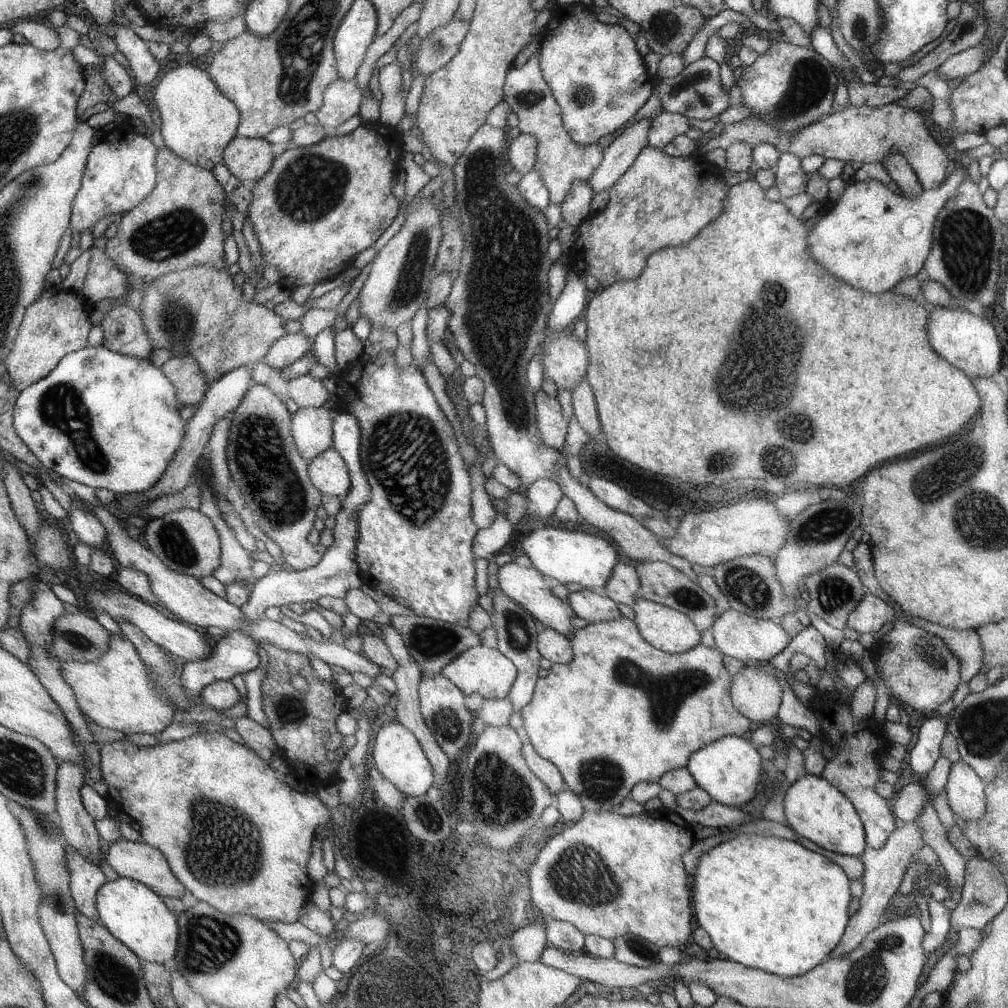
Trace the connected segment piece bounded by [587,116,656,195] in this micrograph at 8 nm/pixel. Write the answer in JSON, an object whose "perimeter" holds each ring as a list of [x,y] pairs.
{"perimeter":[[[656,116],[632,122],[624,128],[622,134],[615,136],[614,142],[604,149],[604,158],[598,170],[587,180],[594,195],[602,190],[609,190],[620,180],[649,145],[650,126]]]}

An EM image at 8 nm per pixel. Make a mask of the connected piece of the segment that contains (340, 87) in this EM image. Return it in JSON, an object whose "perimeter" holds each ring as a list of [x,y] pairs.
{"perimeter":[[[354,78],[352,80],[334,80],[325,92],[325,103],[315,112],[318,122],[328,128],[331,133],[340,124],[348,121],[354,114],[358,114],[362,102],[360,85]]]}

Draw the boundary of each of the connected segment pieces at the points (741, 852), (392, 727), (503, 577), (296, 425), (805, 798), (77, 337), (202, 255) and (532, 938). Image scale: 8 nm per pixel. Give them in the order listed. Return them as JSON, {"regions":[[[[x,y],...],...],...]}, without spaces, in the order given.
{"regions":[[[[740,834],[708,852],[696,864],[692,884],[694,916],[728,960],[778,976],[795,977],[812,971],[826,960],[841,942],[848,927],[848,876],[835,862],[781,837]]],[[[397,721],[384,725],[376,733],[374,738],[374,767],[380,771],[380,774],[398,786],[401,792],[409,796],[423,795],[430,790],[430,787],[436,785],[437,777],[426,753],[420,748],[420,742],[406,726]]],[[[511,561],[499,567],[498,582],[499,589],[508,598],[512,598],[514,602],[522,604],[530,614],[534,615],[541,627],[550,627],[556,630],[556,632],[567,636],[570,636],[571,632],[574,631],[571,624],[571,619],[576,617],[574,610],[570,608],[567,600],[561,600],[553,594],[550,587],[544,581],[543,574],[538,572],[536,567],[527,568]]],[[[300,407],[292,416],[292,436],[307,461],[332,446],[332,416],[324,407]]],[[[806,773],[793,785],[786,788],[783,800],[788,825],[799,836],[806,837],[823,849],[852,856],[866,850],[864,828],[857,807],[835,785],[821,775]]],[[[57,289],[46,290],[42,298],[28,308],[14,350],[6,360],[14,387],[24,392],[26,388],[48,378],[66,356],[90,347],[88,336],[95,327],[90,321],[93,306],[93,303],[79,299],[74,293]]],[[[164,146],[164,148],[158,150],[157,183],[154,190],[146,200],[142,200],[136,208],[133,208],[126,216],[121,218],[121,223],[118,224],[119,231],[112,239],[108,240],[108,256],[116,260],[116,264],[118,264],[129,277],[142,278],[142,280],[148,284],[154,282],[154,280],[160,278],[160,276],[166,276],[166,274],[174,272],[174,270],[182,272],[182,270],[194,268],[194,266],[210,266],[210,268],[216,268],[216,270],[226,271],[228,264],[226,264],[226,268],[224,268],[224,262],[222,262],[222,260],[224,260],[224,250],[222,250],[222,244],[224,244],[224,230],[222,230],[222,226],[220,226],[220,224],[222,224],[222,218],[224,218],[222,214],[224,214],[224,190],[222,190],[222,186],[218,184],[218,180],[212,176],[212,171],[190,164],[189,161],[184,160],[184,158],[178,156],[177,153],[172,152],[170,148]]],[[[544,917],[541,921],[530,922],[510,937],[512,952],[520,963],[538,961],[540,954],[548,946],[545,930],[547,920]]]]}

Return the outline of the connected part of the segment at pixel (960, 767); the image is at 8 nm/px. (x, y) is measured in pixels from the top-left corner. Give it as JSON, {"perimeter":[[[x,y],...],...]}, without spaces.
{"perimeter":[[[960,759],[953,763],[946,784],[948,805],[957,818],[976,822],[986,812],[986,783],[977,772]]]}

